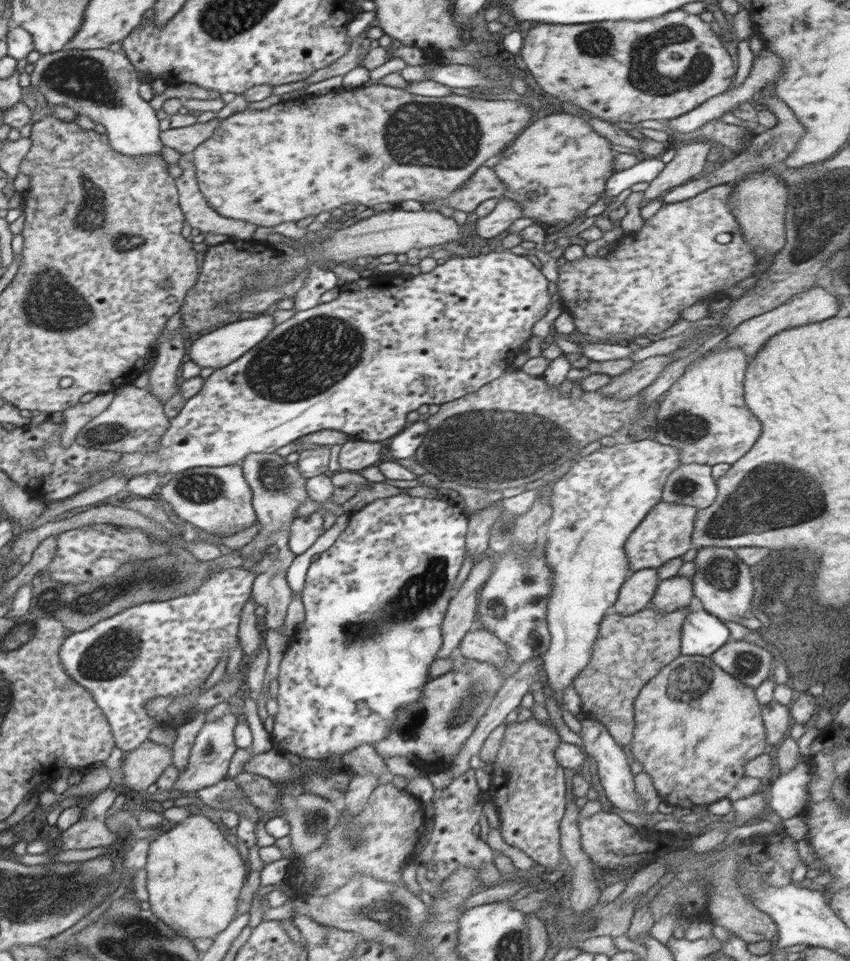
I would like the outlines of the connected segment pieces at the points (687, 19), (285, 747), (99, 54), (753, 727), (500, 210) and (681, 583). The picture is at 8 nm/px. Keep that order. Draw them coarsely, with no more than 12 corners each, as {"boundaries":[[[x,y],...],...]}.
{"boundaries":[[[703,15],[540,24],[519,54],[552,99],[672,120],[737,70]],[[379,498],[311,562],[274,749],[343,756],[423,696],[466,558]],[[127,50],[42,55],[31,85],[105,126],[116,152],[162,150]],[[683,656],[635,697],[662,803],[728,798],[772,748],[755,688]],[[501,197],[475,221],[477,234],[497,237],[522,217],[520,203]],[[692,579],[660,582],[650,605],[669,613],[693,603]]]}

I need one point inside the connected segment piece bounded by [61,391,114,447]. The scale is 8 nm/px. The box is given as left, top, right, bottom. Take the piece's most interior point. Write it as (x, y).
(76, 417)

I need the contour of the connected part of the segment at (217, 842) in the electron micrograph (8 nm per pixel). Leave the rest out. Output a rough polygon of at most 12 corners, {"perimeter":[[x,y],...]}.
{"perimeter":[[202,813],[149,846],[150,910],[180,936],[234,920],[246,866]]}

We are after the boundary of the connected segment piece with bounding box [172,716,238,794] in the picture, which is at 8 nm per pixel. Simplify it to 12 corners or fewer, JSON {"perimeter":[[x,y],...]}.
{"perimeter":[[236,716],[204,723],[172,790],[194,794],[227,778]]}

